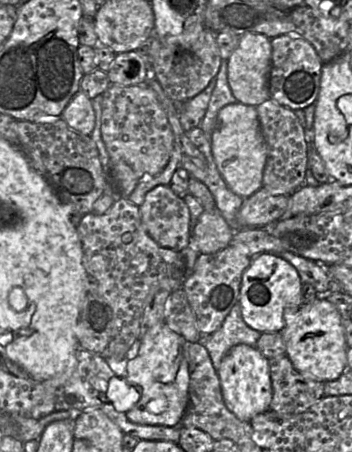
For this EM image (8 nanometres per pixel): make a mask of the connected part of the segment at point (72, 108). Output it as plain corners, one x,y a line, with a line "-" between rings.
79,89
63,110
61,119
80,134
90,135
95,126
91,99

